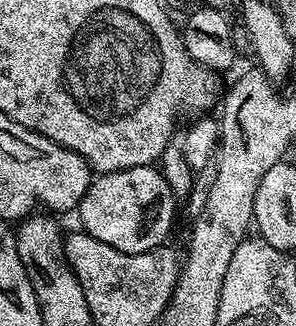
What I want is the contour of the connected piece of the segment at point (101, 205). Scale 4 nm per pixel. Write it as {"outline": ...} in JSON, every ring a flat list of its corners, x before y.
{"outline":[[153,165,137,166,111,174,98,174,78,202,76,215,78,214,79,220,82,221,81,229,96,240,125,254,143,254,149,250,159,249,163,245,162,241,169,236,170,229,174,226,174,205,175,196,161,169]]}

